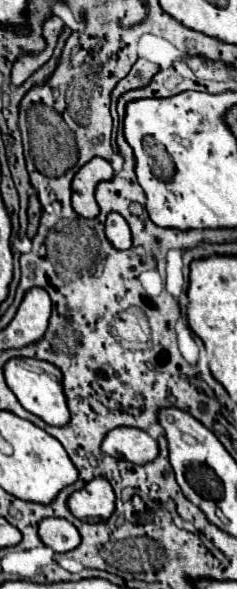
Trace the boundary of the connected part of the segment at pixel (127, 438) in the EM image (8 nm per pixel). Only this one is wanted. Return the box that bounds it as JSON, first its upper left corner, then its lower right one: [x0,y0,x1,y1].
[101,428,157,464]

